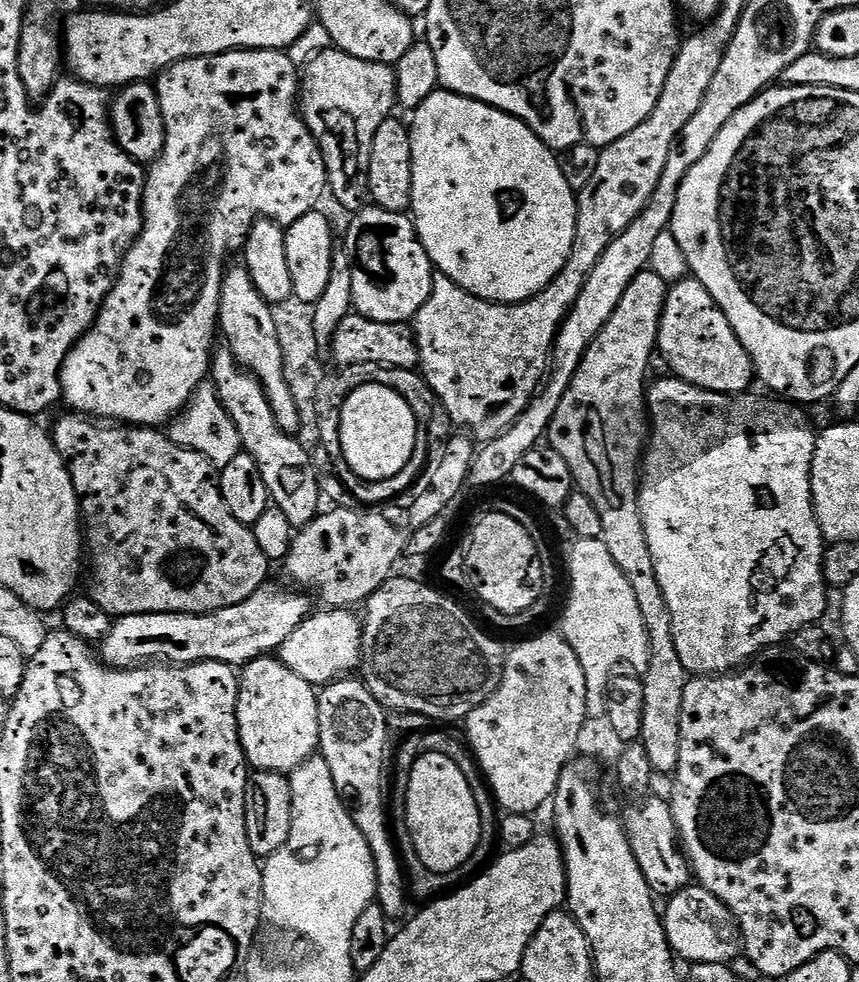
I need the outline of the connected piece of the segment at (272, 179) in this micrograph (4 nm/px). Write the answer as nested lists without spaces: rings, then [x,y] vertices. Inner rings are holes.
[[[262,48],[259,50],[237,50],[223,52],[213,56],[186,58],[177,64],[171,64],[155,77],[156,97],[162,106],[162,118],[166,126],[166,142],[162,154],[147,169],[144,181],[144,225],[140,236],[132,249],[124,255],[124,264],[120,267],[120,275],[116,277],[116,285],[104,299],[100,313],[89,328],[86,335],[68,352],[64,365],[60,368],[60,395],[63,403],[68,403],[73,413],[95,418],[100,422],[115,422],[120,426],[137,428],[163,429],[188,407],[192,396],[200,385],[209,379],[214,347],[212,339],[218,336],[218,306],[220,291],[226,265],[229,263],[228,252],[239,253],[244,247],[244,240],[256,220],[272,220],[275,224],[287,226],[298,222],[302,214],[310,214],[321,207],[320,199],[326,196],[328,175],[326,162],[314,142],[308,127],[298,111],[298,68],[284,50]]]

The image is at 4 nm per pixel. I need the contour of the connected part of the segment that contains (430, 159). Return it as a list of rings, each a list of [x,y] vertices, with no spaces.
[[[443,90],[432,92],[430,98],[426,98],[426,102],[422,102],[422,106],[415,108],[411,116],[414,186],[412,187],[410,215],[416,225],[418,238],[433,265],[460,288],[466,289],[470,294],[483,300],[492,300],[496,304],[521,304],[523,300],[537,296],[562,270],[562,266],[566,266],[566,262],[570,258],[570,250],[574,246],[574,234],[576,233],[578,196],[577,193],[570,190],[570,186],[566,186],[566,178],[562,178],[557,153],[542,143],[518,118],[497,108],[492,108],[489,104],[459,96],[453,92]]]

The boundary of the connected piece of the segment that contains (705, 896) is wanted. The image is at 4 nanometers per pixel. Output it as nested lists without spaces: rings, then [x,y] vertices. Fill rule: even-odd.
[[[689,886],[667,897],[662,908],[664,933],[668,945],[681,961],[688,960],[689,965],[698,963],[722,963],[731,965],[732,959],[742,952],[740,926],[734,914],[710,890],[699,886]],[[681,956],[681,957],[680,957]]]

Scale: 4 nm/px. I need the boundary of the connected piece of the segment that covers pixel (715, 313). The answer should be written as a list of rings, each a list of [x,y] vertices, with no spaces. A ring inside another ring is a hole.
[[[695,278],[679,280],[677,284],[668,289],[668,297],[662,310],[660,329],[656,346],[659,355],[664,355],[664,360],[669,364],[676,379],[685,380],[688,384],[698,386],[702,390],[710,390],[727,396],[738,396],[749,391],[754,384],[754,369],[750,354],[742,346],[738,334],[730,326],[726,314],[714,302],[714,298],[702,286],[702,282]]]

